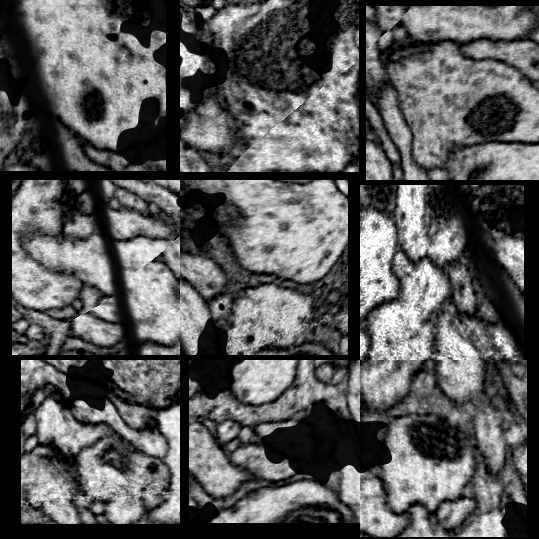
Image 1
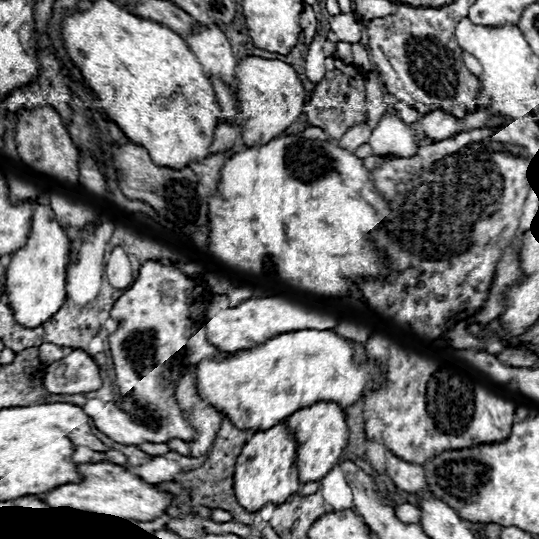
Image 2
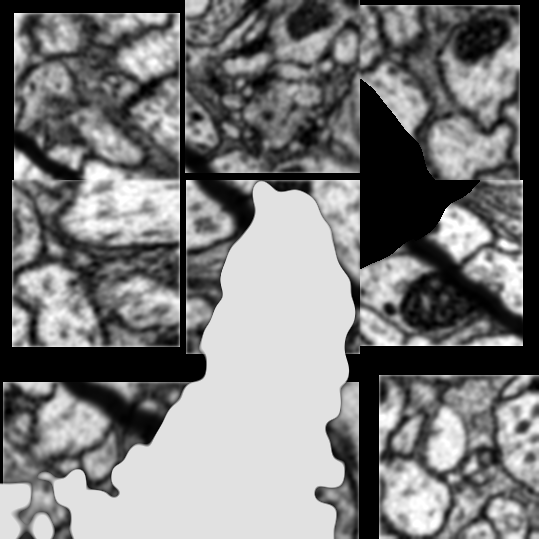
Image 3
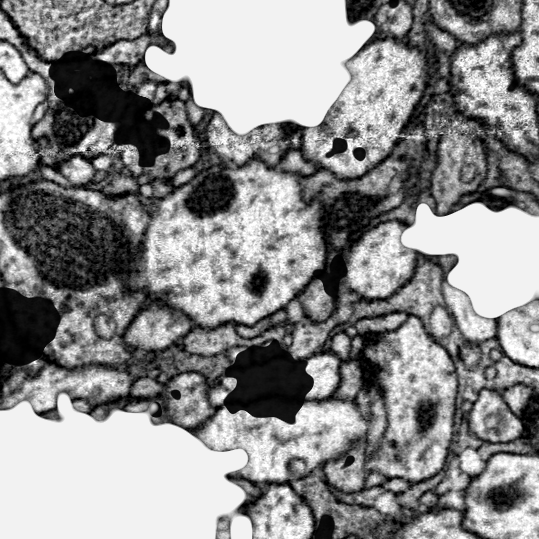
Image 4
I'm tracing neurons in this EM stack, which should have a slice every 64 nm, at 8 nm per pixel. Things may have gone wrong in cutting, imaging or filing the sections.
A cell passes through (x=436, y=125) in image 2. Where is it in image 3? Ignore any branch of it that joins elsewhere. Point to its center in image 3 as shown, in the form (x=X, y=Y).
(x=345, y=49)

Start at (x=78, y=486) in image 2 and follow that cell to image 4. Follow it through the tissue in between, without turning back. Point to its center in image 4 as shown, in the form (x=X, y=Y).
(x=438, y=535)

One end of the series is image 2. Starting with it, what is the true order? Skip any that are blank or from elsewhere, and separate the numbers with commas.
2, 4, 3, 1

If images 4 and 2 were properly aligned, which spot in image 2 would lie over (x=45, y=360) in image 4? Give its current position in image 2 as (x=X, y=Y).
(x=447, y=332)

